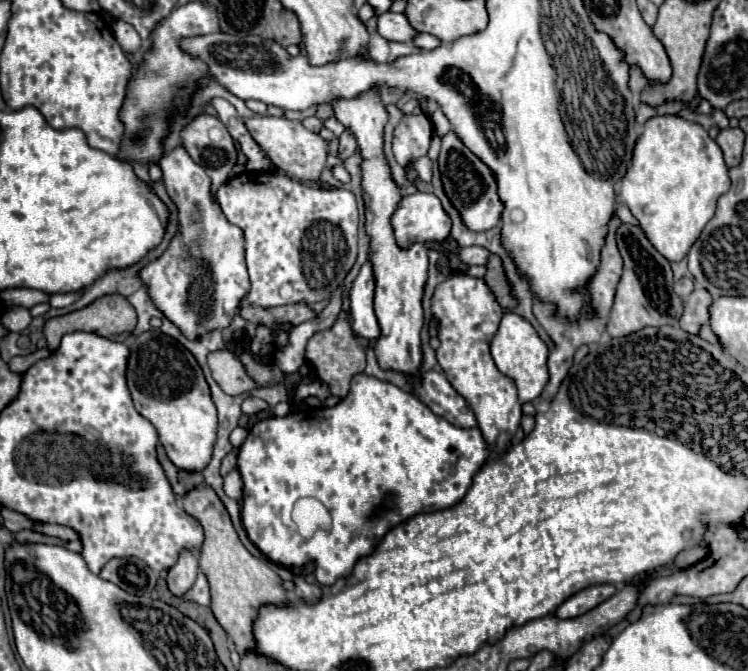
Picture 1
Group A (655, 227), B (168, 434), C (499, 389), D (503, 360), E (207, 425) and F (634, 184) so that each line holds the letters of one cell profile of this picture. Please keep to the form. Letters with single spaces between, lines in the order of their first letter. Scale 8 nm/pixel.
A F
B E
C
D

